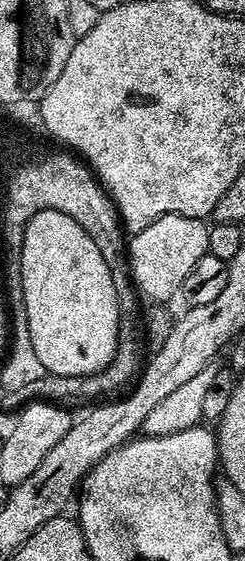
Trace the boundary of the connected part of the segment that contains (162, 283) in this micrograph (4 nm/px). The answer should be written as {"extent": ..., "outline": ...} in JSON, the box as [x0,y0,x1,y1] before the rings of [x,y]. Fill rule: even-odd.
{"extent":[128,214,210,300],"outline":[[[179,214],[160,216],[148,228],[133,235],[128,242],[129,271],[139,295],[147,294],[150,300],[166,300],[179,293],[184,276],[192,272],[196,260],[208,252],[210,226],[201,218]]]}

